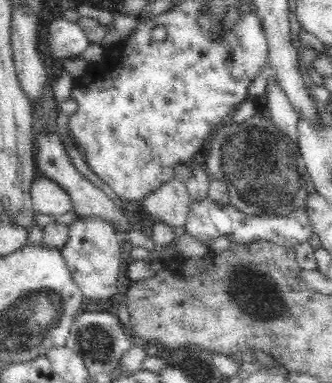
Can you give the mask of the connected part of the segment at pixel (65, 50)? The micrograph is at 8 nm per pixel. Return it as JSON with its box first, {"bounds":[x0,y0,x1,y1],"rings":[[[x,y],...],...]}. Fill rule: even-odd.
{"bounds":[46,18,90,60],"rings":[[[56,18],[52,20],[48,30],[49,47],[46,54],[54,60],[66,60],[70,56],[78,56],[90,45],[85,32],[77,22]]]}

